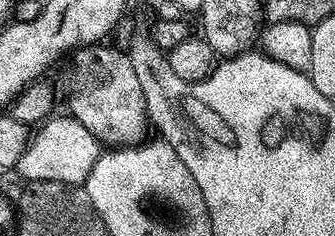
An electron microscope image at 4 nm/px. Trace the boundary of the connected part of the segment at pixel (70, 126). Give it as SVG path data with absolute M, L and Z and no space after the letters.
M52 117L39 128L40 131L31 136L18 164L18 172L28 183L38 181L58 181L80 185L102 154L101 144L77 119Z

